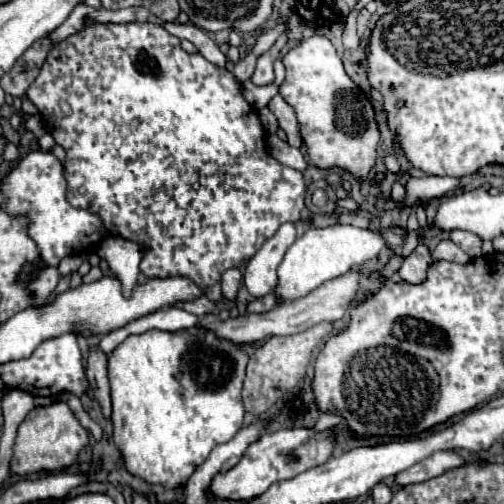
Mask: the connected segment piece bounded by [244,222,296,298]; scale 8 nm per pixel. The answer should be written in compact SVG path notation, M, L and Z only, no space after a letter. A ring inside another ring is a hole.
M284 224L280 230L264 242L264 246L250 258L244 270L244 284L248 292L254 298L262 298L266 294L272 294L278 284L276 268L280 266L288 246L296 240L296 228L294 224Z

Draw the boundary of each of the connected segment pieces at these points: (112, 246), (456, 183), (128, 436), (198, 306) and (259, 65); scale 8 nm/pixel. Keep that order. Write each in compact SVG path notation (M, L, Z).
M110 236L102 242L98 254L100 254L100 258L104 258L110 264L112 272L120 278L124 296L130 296L132 288L140 280L138 266L144 256L144 246L140 246L138 242L120 238L120 236Z
M450 176L410 178L406 184L406 202L410 206L416 198L430 200L430 198L438 198L438 196L444 196L448 192L454 192L456 188L460 188L460 180L450 178Z
M200 324L178 332L148 330L118 344L108 358L108 380L112 388L114 442L122 452L126 470L150 484L182 486L218 444L228 442L242 428L244 406L240 394L246 364L248 354L240 344L222 340Z
M200 296L200 298L192 300L192 302L180 302L180 304L176 304L176 306L178 306L178 308L184 308L184 310L196 314L196 316L204 316L204 314L210 314L210 312L216 310L216 302L212 302L212 300L206 298L206 296Z
M288 30L280 34L280 38L276 40L276 44L266 52L262 54L258 60L256 60L256 68L254 68L254 74L252 74L252 82L256 86L268 86L274 82L274 70L272 70L272 62L274 58L278 58L280 50L286 46L286 40L288 40Z

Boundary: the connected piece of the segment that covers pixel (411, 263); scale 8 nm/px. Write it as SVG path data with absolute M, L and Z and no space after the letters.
M418 244L416 250L414 250L408 258L404 258L404 264L402 264L402 268L398 270L398 274L400 274L400 278L402 278L404 282L420 284L420 282L424 282L424 278L426 278L426 270L428 270L430 262L432 262L430 250L428 250L424 244Z

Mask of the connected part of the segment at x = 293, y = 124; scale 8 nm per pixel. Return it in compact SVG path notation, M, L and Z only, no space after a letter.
M276 94L268 108L272 110L272 114L276 116L278 120L278 126L286 132L288 136L288 144L290 146L302 146L302 138L300 138L300 132L298 132L298 122L296 122L296 114L294 110L284 102L284 98L280 94Z

